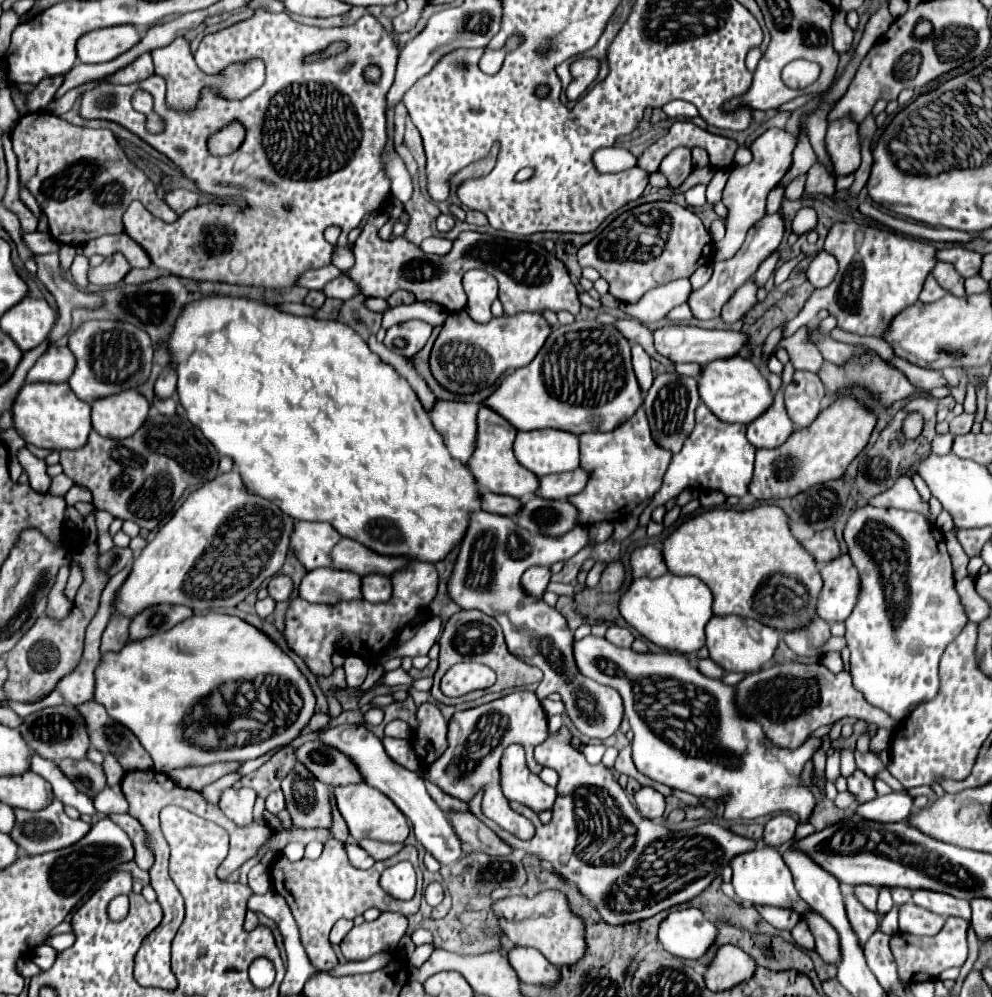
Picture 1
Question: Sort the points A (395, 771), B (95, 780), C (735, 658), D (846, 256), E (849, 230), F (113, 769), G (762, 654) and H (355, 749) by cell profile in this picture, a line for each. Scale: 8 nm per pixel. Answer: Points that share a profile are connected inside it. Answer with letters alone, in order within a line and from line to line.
A H
B
C G
D E
F

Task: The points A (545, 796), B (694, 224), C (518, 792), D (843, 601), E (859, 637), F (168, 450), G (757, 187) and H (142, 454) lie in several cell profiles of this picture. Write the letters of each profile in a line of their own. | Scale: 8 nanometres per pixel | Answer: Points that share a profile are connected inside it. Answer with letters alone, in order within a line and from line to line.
A C
B
D
E
F H
G

